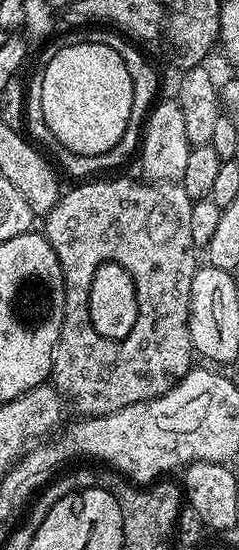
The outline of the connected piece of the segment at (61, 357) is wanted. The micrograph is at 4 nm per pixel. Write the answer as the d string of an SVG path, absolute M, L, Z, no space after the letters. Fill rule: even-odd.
M103 176L98 180L87 180L82 184L75 184L71 191L64 193L59 202L51 209L50 212L42 219L43 227L41 233L44 238L49 240L53 252L57 252L57 260L61 264L63 273L63 291L65 292L65 304L63 305L63 319L61 320L61 332L57 336L57 344L53 348L53 364L51 365L50 381L56 390L63 395L68 403L71 402L80 411L83 416L94 416L97 414L108 414L117 412L121 408L129 408L129 404L137 404L145 400L151 400L169 392L181 379L186 376L193 368L193 347L191 337L189 336L189 308L191 307L191 289L193 288L193 276L197 269L195 254L197 247L193 244L193 235L189 232L189 216L193 199L185 192L185 188L178 182L161 182L158 180L142 180L138 182L135 178L115 178L119 176ZM106 262L115 262L121 266L132 278L136 290L137 318L133 324L132 331L124 339L115 341L106 339L105 336L97 334L93 324L90 323L89 314L89 294L90 282L93 280L97 268Z

